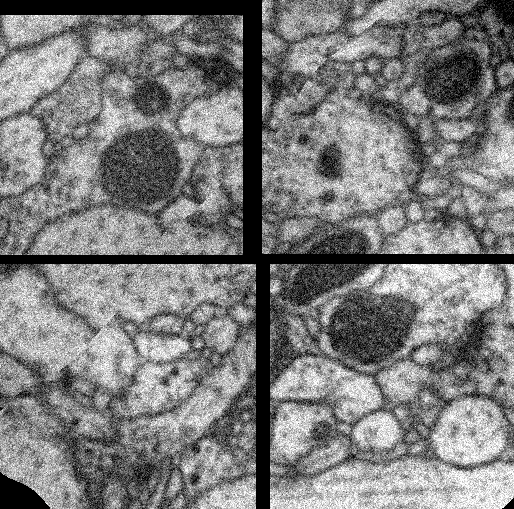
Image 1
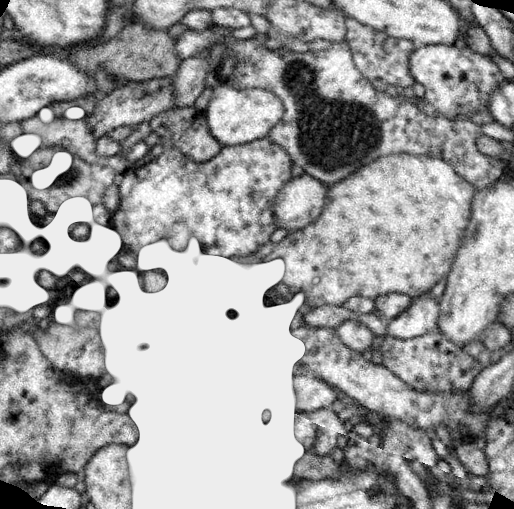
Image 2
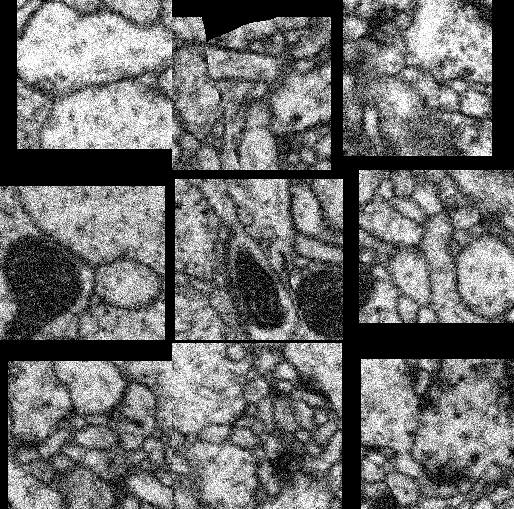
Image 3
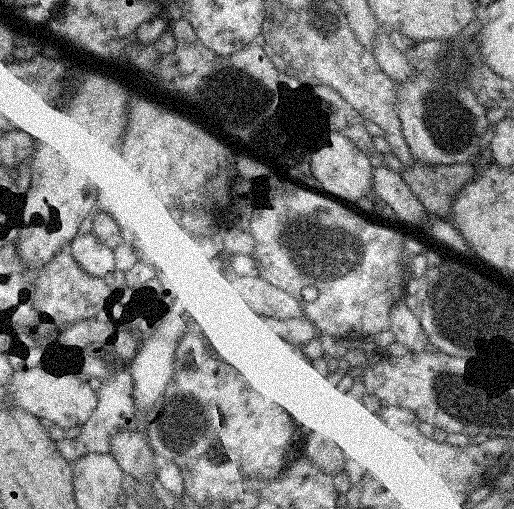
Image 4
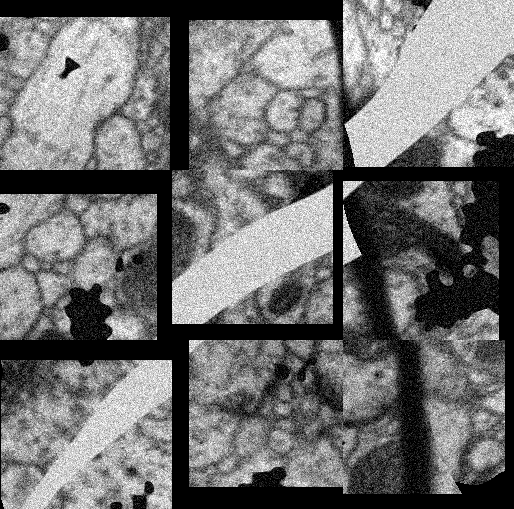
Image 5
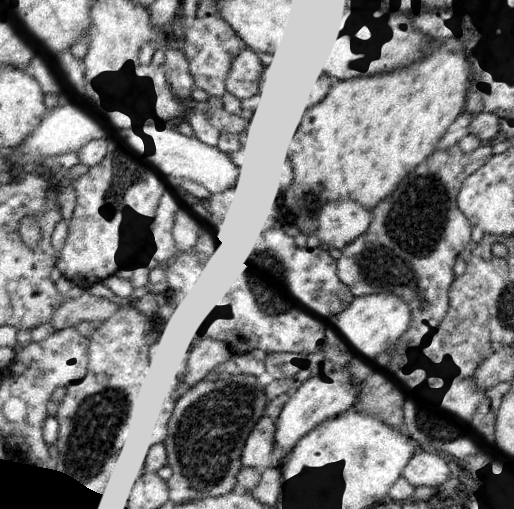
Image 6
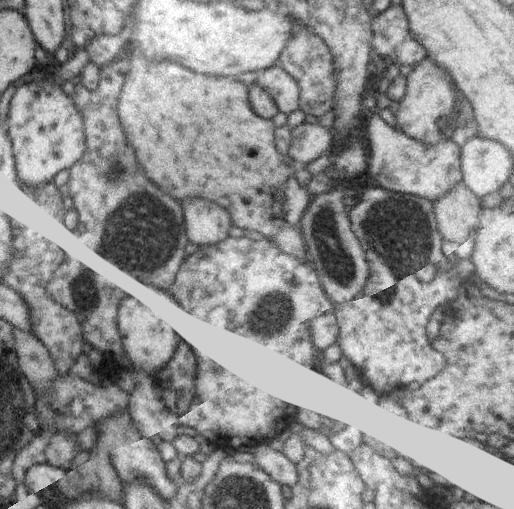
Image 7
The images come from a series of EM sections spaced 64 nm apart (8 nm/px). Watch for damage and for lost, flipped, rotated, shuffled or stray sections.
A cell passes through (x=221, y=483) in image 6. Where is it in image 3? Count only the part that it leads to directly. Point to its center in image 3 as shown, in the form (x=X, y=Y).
(x=227, y=483)

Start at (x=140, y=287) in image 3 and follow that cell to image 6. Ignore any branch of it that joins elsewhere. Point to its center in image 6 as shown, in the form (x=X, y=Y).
(x=338, y=224)

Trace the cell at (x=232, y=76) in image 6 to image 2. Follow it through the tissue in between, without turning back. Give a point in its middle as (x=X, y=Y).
(x=421, y=315)

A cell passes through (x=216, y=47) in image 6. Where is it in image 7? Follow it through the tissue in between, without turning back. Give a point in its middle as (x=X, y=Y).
(x=304, y=58)

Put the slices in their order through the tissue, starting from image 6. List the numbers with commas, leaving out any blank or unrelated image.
6, 4, 5, 7, 1, 2, 3

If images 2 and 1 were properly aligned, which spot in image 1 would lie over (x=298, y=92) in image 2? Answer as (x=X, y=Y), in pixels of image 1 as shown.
(x=161, y=112)

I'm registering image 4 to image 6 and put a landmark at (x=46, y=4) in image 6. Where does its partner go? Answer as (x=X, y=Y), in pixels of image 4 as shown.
(x=2, y=463)

